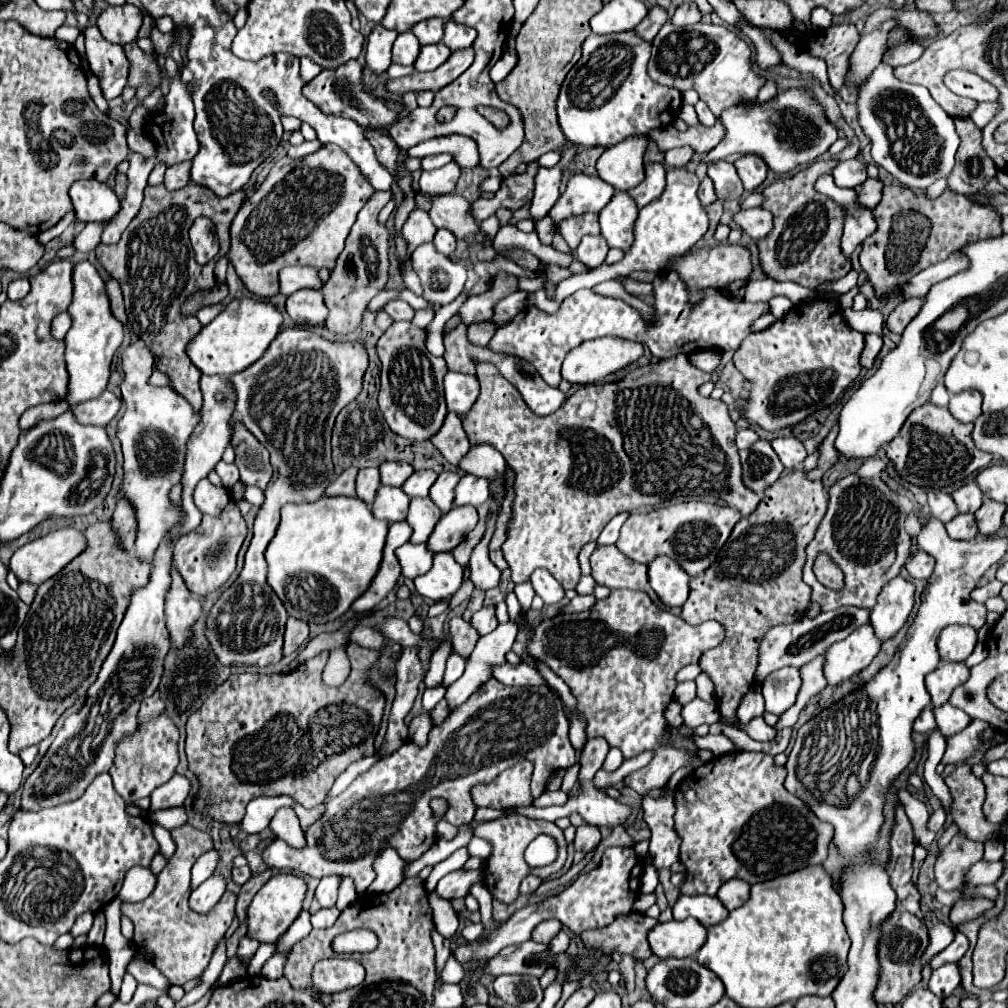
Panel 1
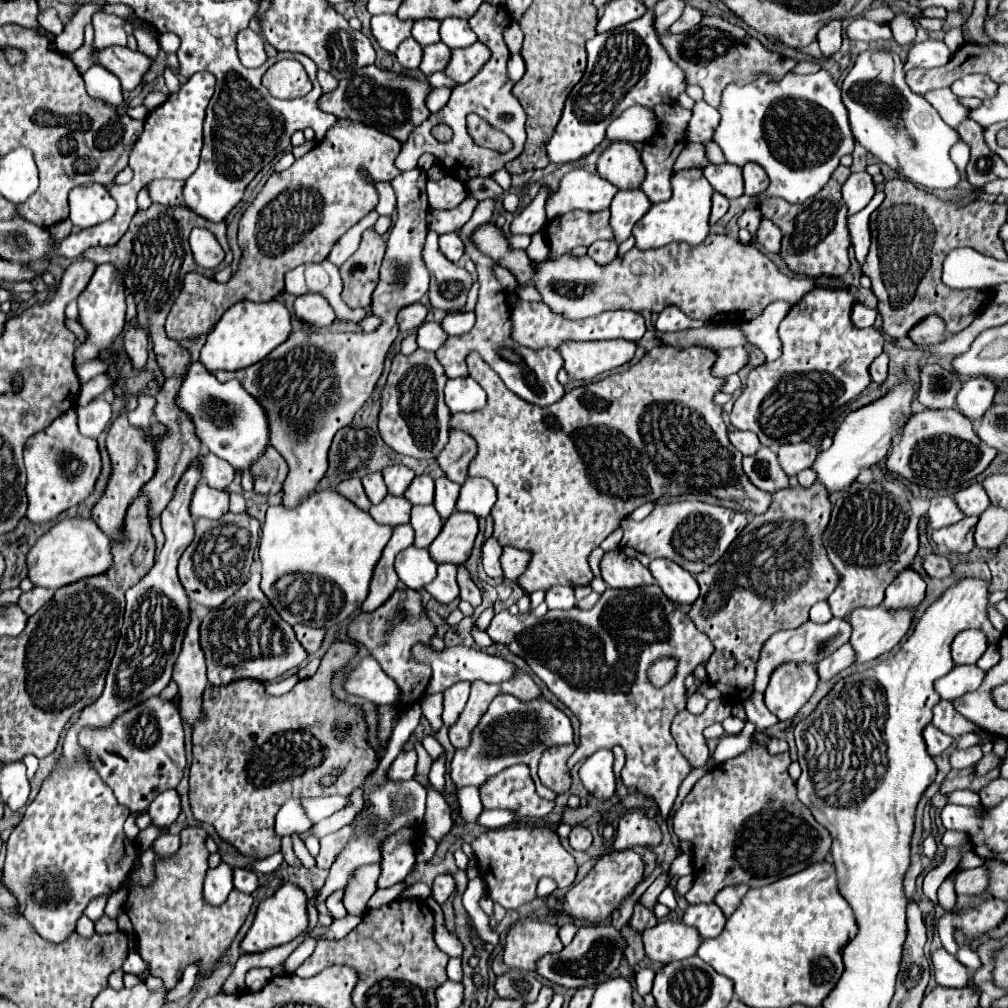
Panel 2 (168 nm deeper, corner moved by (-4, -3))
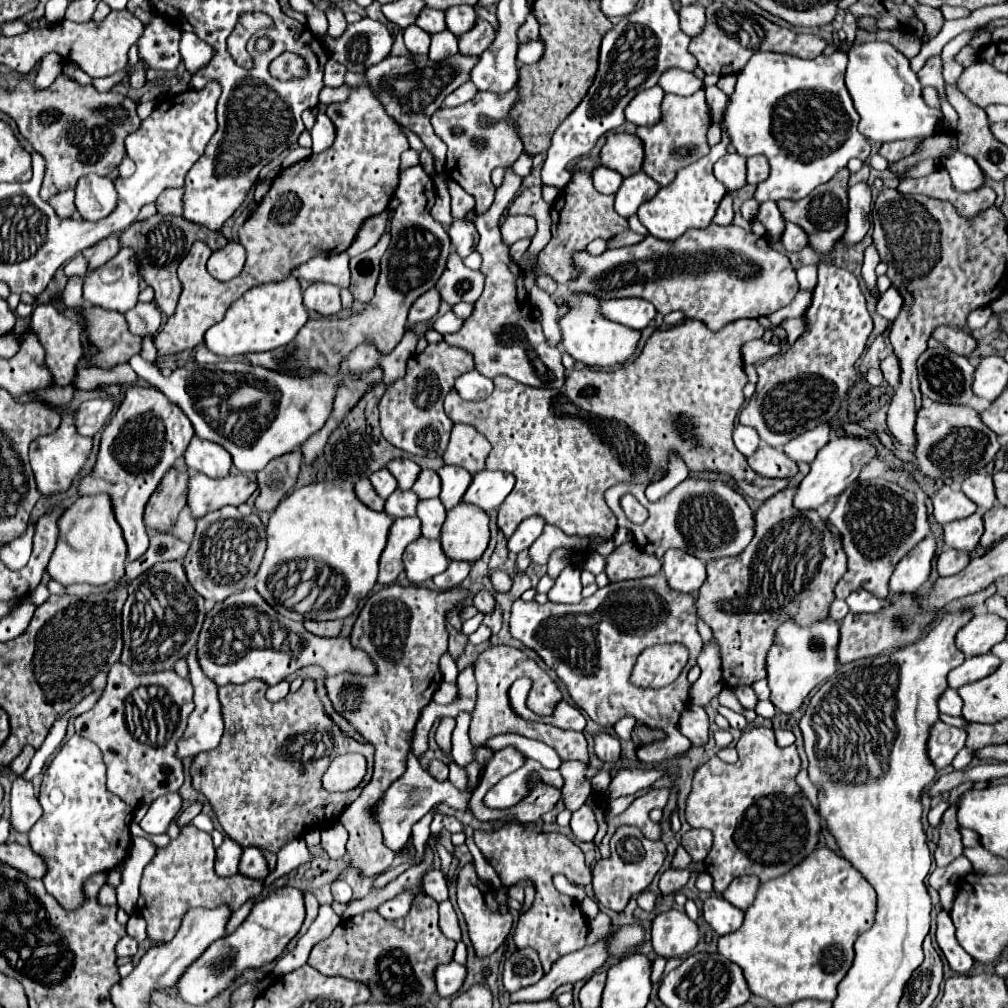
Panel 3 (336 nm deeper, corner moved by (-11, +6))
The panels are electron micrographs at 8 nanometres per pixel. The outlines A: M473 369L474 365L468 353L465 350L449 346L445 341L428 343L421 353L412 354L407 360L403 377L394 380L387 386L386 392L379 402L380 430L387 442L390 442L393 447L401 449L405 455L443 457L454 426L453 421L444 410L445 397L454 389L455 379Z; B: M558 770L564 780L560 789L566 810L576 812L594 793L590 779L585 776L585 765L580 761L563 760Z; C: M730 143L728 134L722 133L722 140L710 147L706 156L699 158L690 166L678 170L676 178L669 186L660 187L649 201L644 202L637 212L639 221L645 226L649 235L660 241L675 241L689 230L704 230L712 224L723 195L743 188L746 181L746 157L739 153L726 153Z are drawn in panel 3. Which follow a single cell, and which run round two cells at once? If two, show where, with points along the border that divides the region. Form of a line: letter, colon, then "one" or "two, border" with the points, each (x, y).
A: one
B: one
C: two, border (726, 153), (713, 165), (713, 174), (728, 190)

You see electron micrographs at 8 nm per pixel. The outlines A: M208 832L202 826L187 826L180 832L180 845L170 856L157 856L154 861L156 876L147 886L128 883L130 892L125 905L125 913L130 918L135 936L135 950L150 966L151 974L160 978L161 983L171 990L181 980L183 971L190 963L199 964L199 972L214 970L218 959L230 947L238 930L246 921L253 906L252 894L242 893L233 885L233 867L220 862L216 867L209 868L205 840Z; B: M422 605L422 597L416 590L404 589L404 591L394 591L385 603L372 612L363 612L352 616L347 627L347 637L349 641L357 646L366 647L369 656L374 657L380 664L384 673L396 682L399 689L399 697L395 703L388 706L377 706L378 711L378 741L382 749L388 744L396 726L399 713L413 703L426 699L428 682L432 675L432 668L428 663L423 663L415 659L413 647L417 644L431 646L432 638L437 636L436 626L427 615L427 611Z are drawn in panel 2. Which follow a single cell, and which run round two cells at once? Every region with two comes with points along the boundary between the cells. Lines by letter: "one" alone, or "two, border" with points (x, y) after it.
A: two, border (208, 867), (204, 875), (202, 893), (210, 904), (220, 904), (234, 889)
B: one

